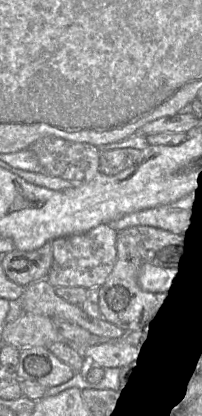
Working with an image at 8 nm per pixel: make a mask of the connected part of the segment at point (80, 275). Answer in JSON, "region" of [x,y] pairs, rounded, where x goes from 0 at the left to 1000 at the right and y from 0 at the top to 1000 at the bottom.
{"region":[[[495,538],[421,560],[257,577],[262,630],[228,671],[262,690],[495,692],[569,639],[579,570],[579,553],[540,538]]]}

